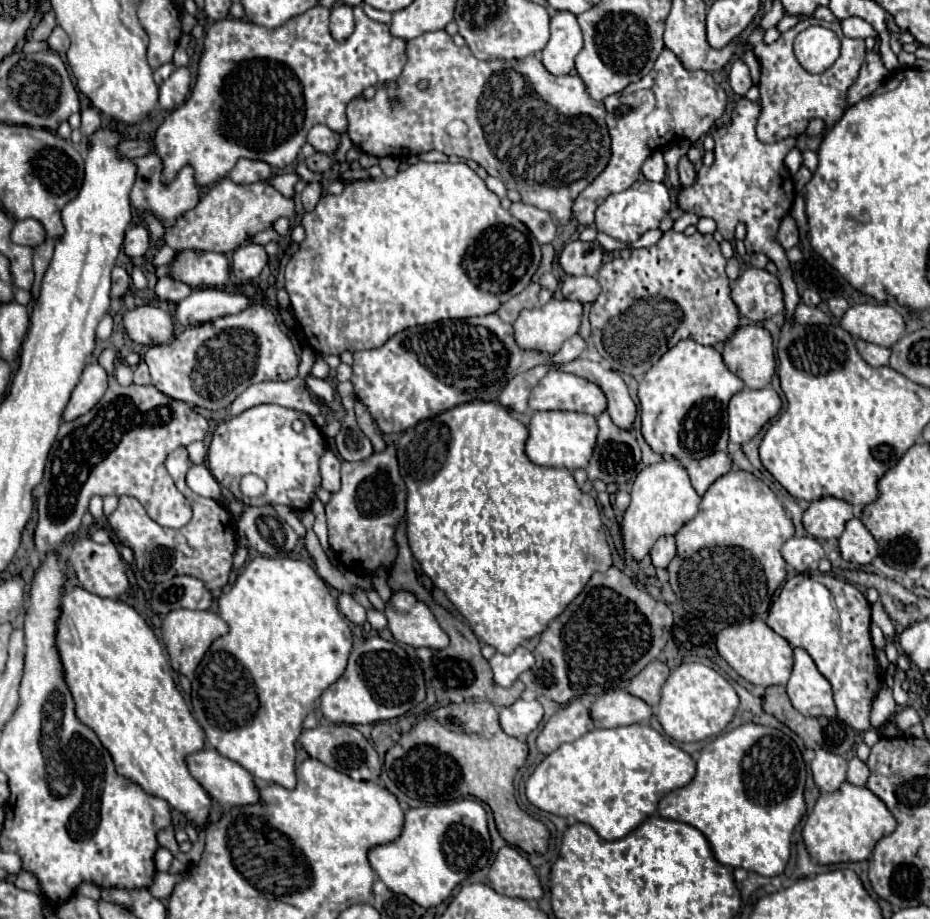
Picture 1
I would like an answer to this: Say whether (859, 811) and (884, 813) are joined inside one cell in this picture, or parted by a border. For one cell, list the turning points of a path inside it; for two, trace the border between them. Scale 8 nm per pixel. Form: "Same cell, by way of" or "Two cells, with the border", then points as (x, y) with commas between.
Same cell, by way of (872, 811)

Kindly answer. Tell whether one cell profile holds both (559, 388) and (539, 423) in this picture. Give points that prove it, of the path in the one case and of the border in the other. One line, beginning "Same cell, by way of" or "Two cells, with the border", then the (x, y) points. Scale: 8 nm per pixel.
Two cells, with the border (530, 413), (548, 410), (574, 411), (583, 412), (584, 414), (589, 414), (590, 416), (596, 417)

